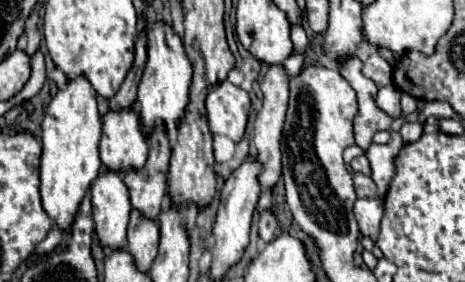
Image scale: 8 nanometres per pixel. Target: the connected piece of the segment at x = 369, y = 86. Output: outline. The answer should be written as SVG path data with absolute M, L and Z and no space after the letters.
M348 58L338 68L340 68L340 74L350 82L350 86L358 94L358 114L354 118L354 138L356 138L356 144L362 150L366 150L372 144L372 136L378 130L390 130L392 118L386 116L376 106L378 86L360 72L362 70L360 58Z

